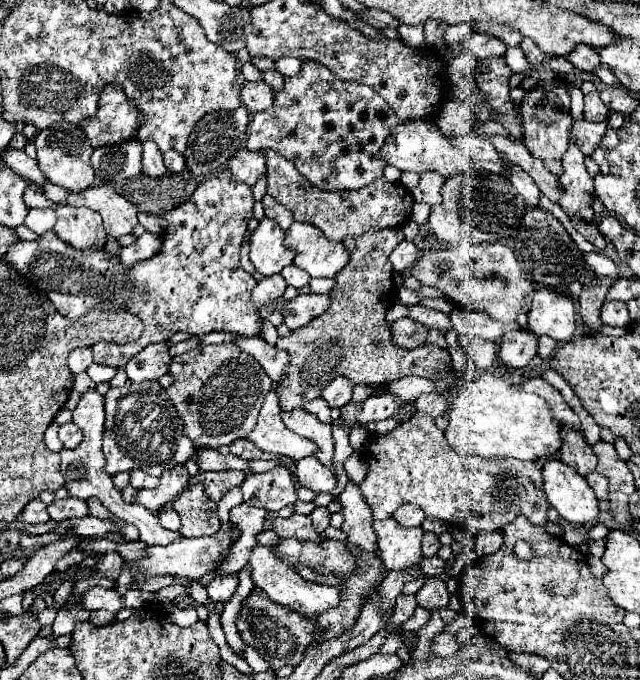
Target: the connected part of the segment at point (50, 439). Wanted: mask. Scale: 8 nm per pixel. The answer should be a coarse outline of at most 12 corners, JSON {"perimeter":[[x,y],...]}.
{"perimeter":[[52,423],[46,431],[46,447],[56,453],[62,449],[58,425]]}

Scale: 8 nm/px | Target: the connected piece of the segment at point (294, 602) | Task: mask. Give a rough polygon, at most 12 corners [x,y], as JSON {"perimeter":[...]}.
{"perimeter":[[254,545],[254,587],[306,617],[340,601],[336,587],[284,569],[270,547]]}

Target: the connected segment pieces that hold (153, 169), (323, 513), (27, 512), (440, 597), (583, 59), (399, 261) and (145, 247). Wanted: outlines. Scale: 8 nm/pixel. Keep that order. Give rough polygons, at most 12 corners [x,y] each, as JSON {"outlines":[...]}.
{"outlines":[[[152,141],[142,143],[142,173],[166,173],[162,153]],[[316,507],[310,513],[312,527],[324,531],[330,523],[330,511]],[[40,499],[20,511],[18,521],[48,523],[50,515]],[[426,577],[416,593],[426,609],[448,607],[444,577]],[[588,45],[578,47],[568,59],[576,69],[596,75],[600,57]],[[402,241],[390,253],[394,271],[402,273],[418,257],[412,241]],[[144,233],[120,251],[124,267],[156,255],[160,235]]]}

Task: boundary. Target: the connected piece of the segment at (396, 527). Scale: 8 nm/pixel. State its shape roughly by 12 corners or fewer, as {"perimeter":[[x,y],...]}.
{"perimeter":[[394,517],[374,521],[376,553],[386,569],[422,561],[422,527]]}

